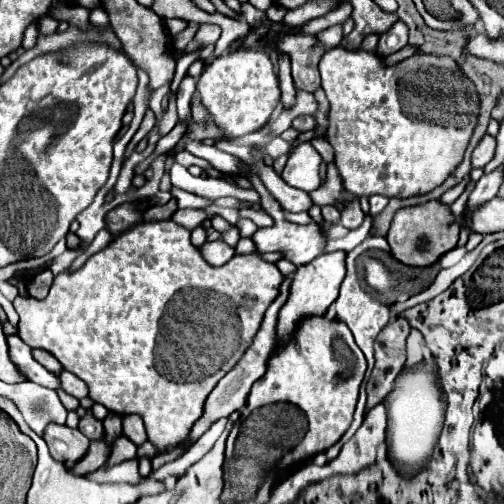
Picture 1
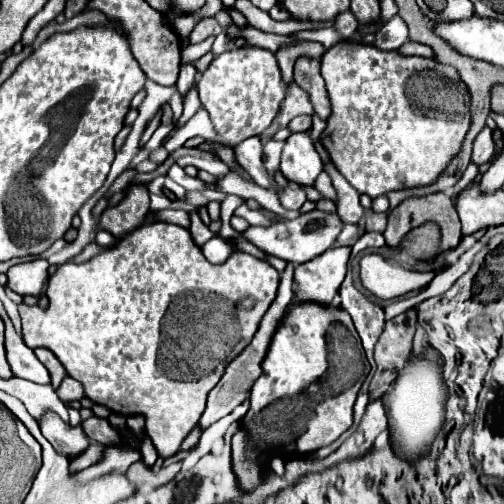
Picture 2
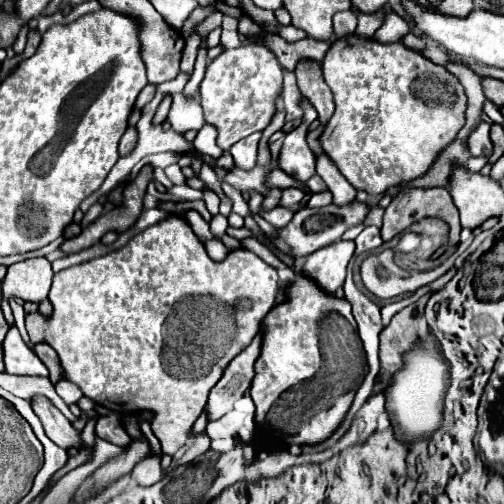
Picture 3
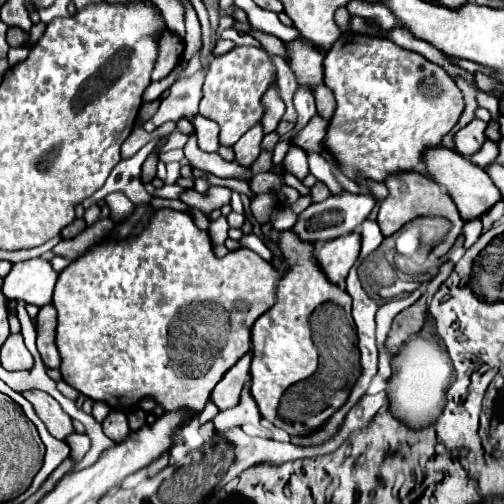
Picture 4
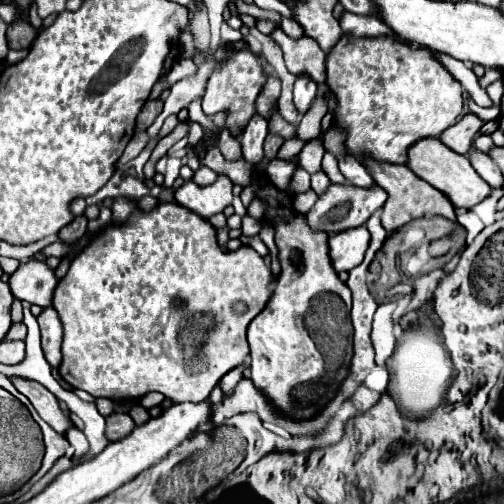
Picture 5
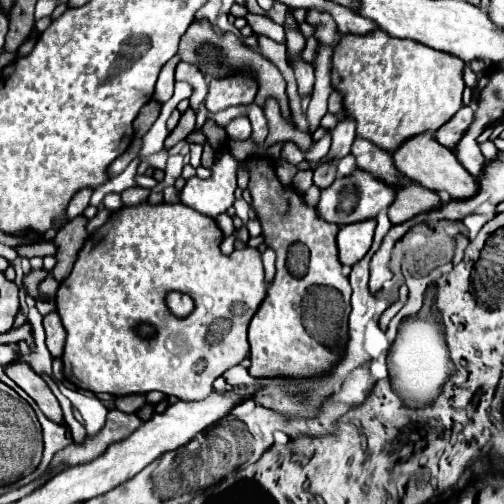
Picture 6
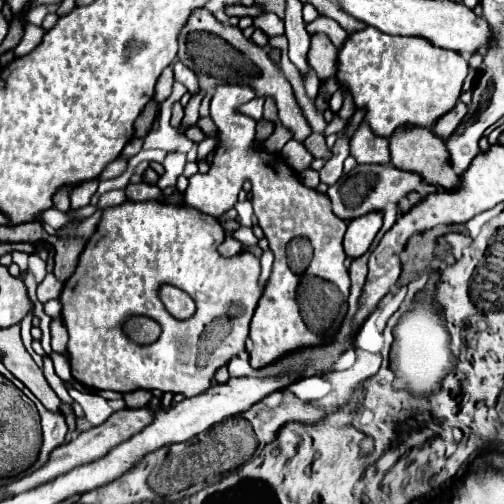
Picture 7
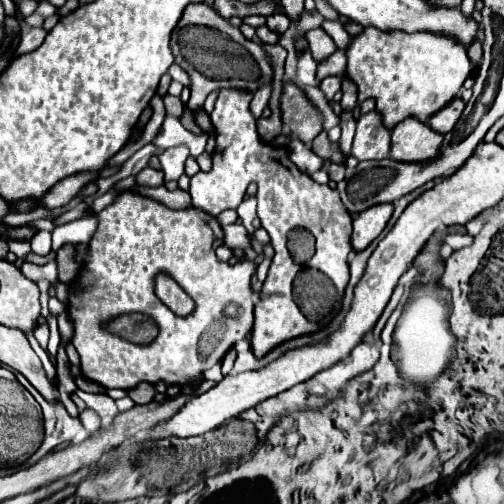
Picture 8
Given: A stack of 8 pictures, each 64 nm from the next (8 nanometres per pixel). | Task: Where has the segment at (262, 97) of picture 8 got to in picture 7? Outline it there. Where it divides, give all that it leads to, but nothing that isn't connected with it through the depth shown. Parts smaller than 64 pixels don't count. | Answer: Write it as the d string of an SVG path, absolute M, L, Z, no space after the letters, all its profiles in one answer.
M254 98L254 100L250 100L248 104L240 106L238 110L240 110L242 114L246 114L246 116L250 116L250 118L254 118L254 120L258 122L258 120L262 120L262 106L264 106L264 100Z

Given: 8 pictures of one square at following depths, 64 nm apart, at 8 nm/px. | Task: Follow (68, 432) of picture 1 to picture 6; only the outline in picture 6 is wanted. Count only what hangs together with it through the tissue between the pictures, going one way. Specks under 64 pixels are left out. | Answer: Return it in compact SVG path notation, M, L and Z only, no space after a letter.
M18 360L16 364L6 366L6 374L38 404L38 408L44 412L48 420L56 424L64 424L60 404L56 396L52 394L52 390L48 388L48 384L40 376L36 376L34 372L28 372L28 368L24 368L24 364L20 364Z

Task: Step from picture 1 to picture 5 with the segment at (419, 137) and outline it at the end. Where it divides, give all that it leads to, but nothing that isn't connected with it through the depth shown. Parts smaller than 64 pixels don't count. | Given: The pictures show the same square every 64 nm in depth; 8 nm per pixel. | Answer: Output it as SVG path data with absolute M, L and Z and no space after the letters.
M342 34L326 56L326 84L336 96L338 104L332 128L346 132L344 148L358 162L362 156L366 156L376 162L406 164L412 144L422 138L438 138L462 112L462 84L432 58L432 52L428 48L412 48L388 36L358 38L352 34Z

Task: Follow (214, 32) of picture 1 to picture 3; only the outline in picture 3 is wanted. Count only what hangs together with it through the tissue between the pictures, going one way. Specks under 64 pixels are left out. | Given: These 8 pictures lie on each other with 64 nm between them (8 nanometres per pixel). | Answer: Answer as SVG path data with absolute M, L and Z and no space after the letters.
M212 12L201 24L197 26L197 32L201 38L207 36L211 31L219 27L224 14Z

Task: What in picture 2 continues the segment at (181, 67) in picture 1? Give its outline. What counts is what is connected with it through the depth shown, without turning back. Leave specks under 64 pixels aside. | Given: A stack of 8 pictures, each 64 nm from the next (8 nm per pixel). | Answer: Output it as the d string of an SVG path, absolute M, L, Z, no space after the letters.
M211 36L198 44L190 44L181 50L181 65L187 63L194 63L200 59L203 55L208 53L215 40L214 36Z

